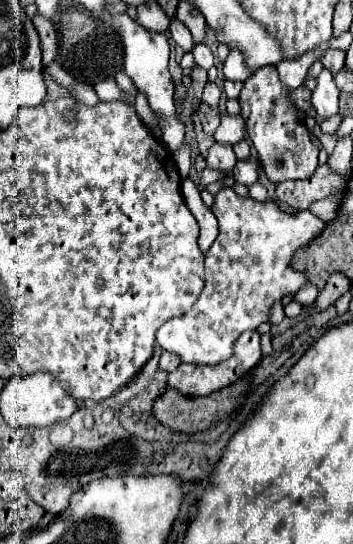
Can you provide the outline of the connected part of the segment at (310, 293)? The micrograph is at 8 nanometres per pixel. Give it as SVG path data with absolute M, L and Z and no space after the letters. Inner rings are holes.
M309 283L307 287L303 287L297 295L295 295L295 301L299 303L299 305L303 305L303 307L309 307L309 305L313 305L313 301L317 299L317 289L315 289L315 285L313 283Z

